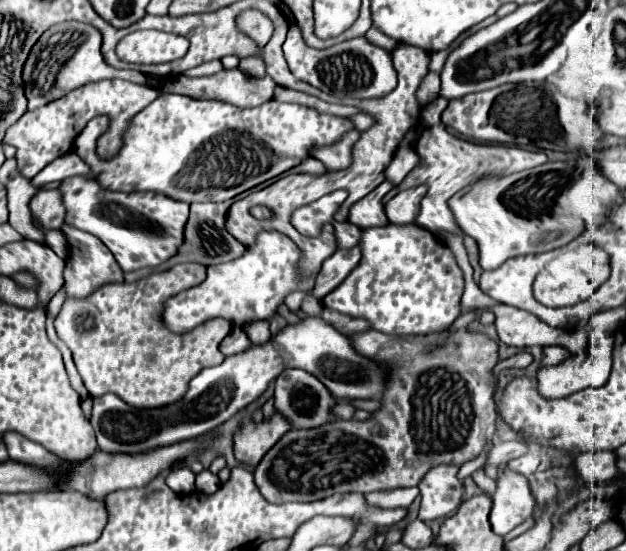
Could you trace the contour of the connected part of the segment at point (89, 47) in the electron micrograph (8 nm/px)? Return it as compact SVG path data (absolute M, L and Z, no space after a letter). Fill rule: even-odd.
M66 22L66 24L56 24L52 26L48 32L44 32L38 40L38 44L32 48L32 54L30 54L30 60L26 62L24 66L24 90L26 90L26 98L28 98L28 110L34 110L36 106L42 106L42 104L48 104L48 102L54 102L58 98L62 98L64 94L84 86L84 84L90 84L90 82L98 82L98 80L106 80L106 78L122 78L122 80L130 80L130 82L136 82L136 84L146 84L146 76L142 72L136 72L136 70L118 70L118 68L112 68L104 62L104 56L100 52L100 32L90 26L90 24L82 24L82 22ZM70 36L78 36L78 42L76 38L70 40ZM42 42L60 42L60 52L66 54L68 50L74 52L70 56L70 60L64 62L64 66L60 68L58 76L56 76L56 84L50 92L36 92L36 66L42 58Z

